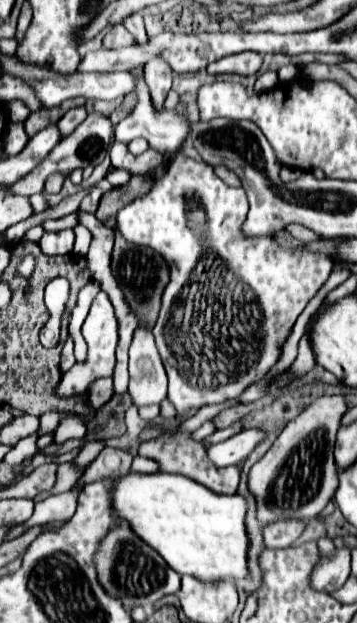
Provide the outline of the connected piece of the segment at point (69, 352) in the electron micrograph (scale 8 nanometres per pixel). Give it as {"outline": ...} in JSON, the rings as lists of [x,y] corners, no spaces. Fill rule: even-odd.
{"outline":[[[68,337],[66,345],[64,345],[64,349],[62,349],[62,363],[60,363],[60,371],[62,371],[62,373],[66,373],[74,363],[76,363],[76,359],[74,359],[74,345],[72,345],[72,337]]]}

